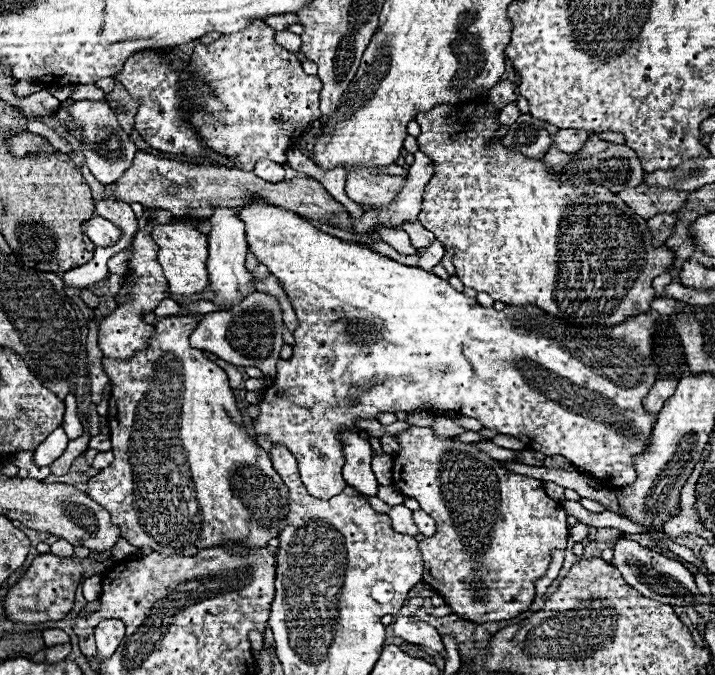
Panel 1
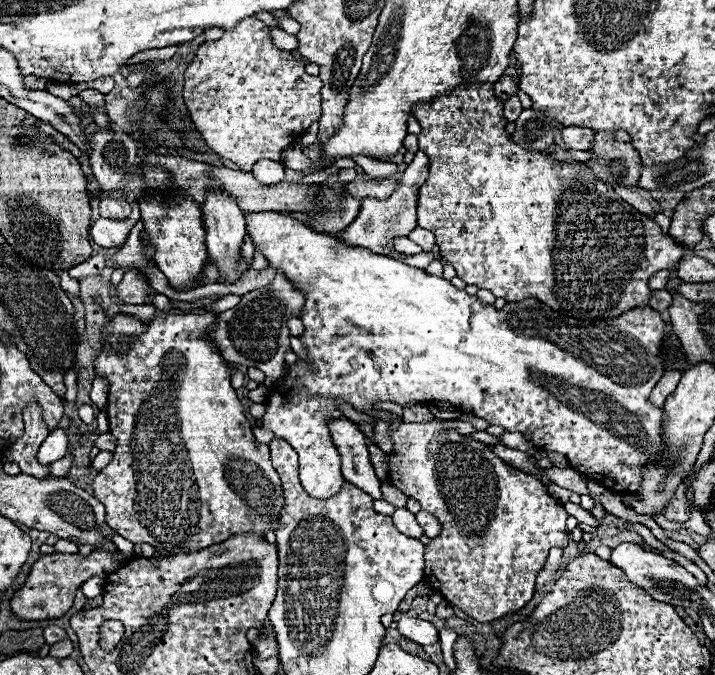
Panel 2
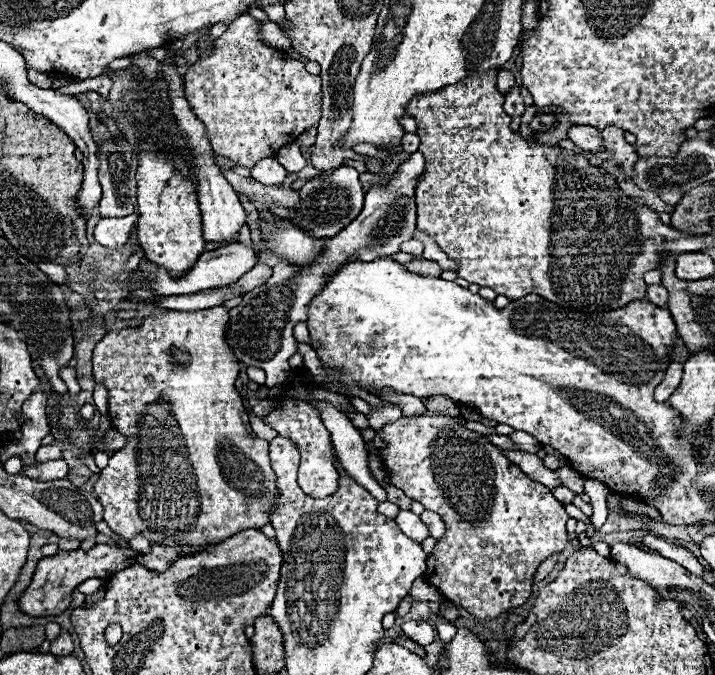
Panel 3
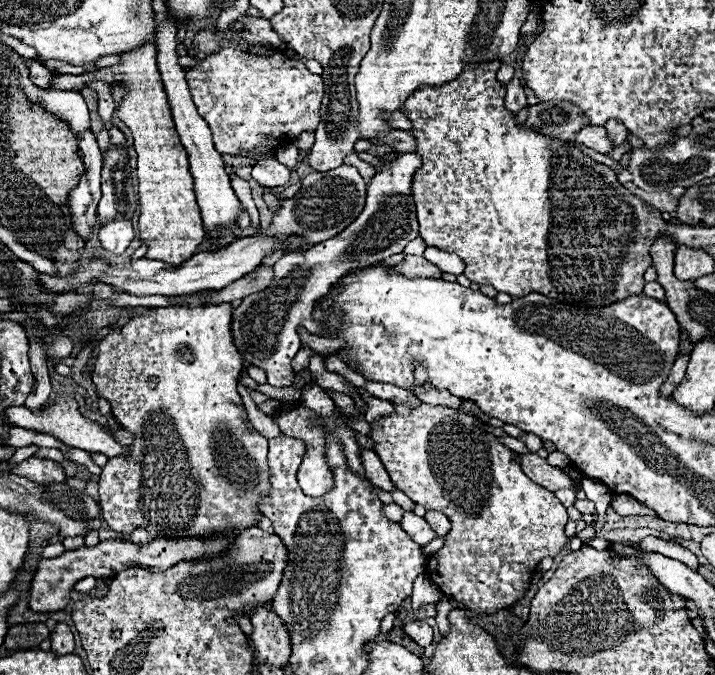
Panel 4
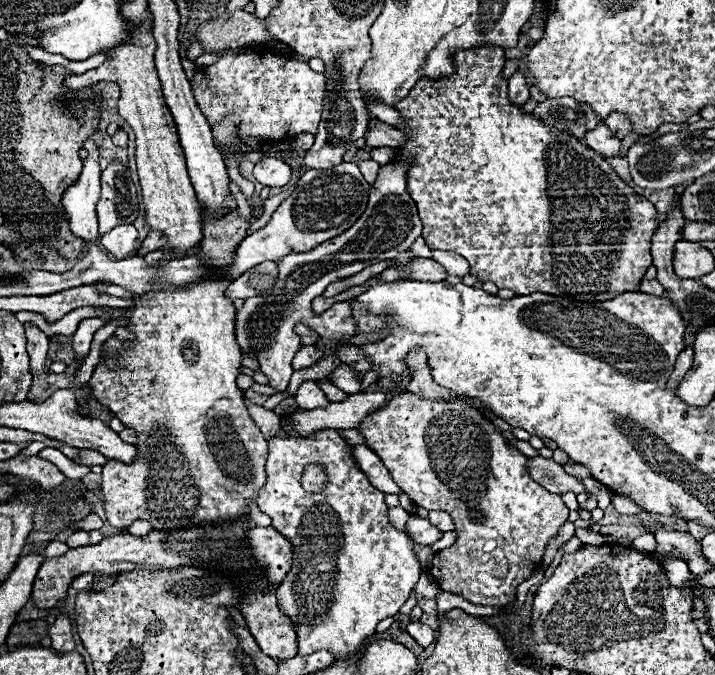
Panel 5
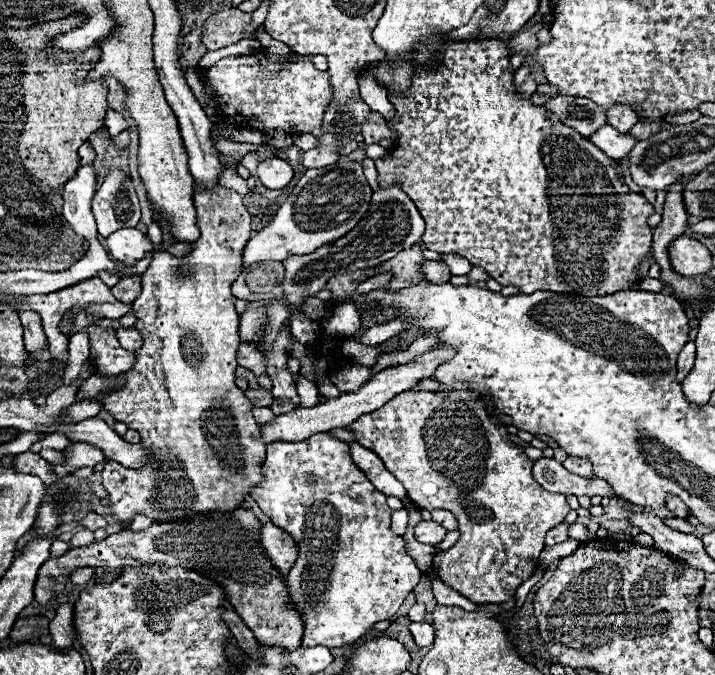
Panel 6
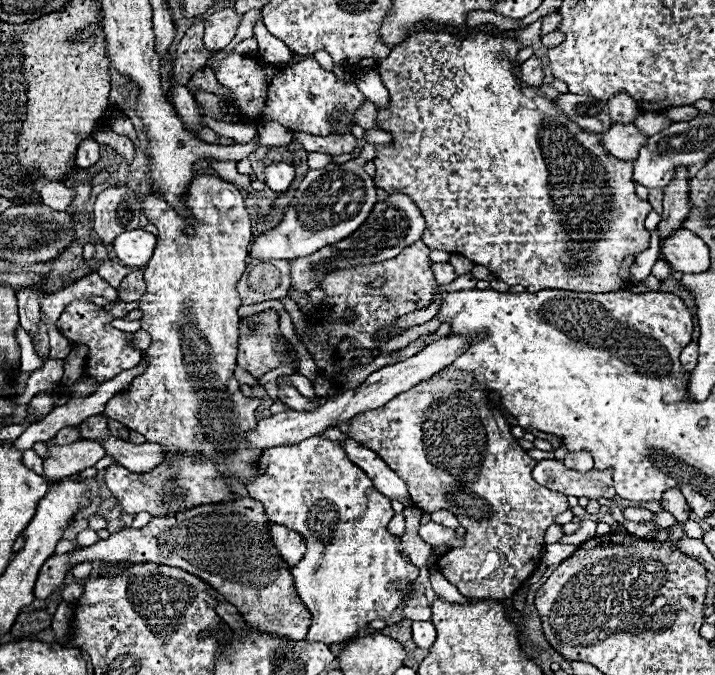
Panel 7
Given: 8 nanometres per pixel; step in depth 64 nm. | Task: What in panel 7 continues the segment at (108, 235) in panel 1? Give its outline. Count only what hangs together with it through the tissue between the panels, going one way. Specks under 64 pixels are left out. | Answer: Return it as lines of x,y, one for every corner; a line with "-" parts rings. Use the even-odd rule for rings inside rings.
130,230
130,232
120,234
112,246
124,266
142,268
148,264
150,256
154,252
156,236
150,232
144,232
144,230

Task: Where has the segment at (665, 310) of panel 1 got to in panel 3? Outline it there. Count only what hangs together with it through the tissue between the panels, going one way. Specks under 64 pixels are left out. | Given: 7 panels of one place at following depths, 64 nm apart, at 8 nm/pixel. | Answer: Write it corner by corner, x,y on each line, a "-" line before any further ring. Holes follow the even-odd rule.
650,284
650,286
646,288
646,298
648,298
650,302
654,302
654,304
662,304
662,306
666,306
666,302
668,302
668,292
666,292
664,286

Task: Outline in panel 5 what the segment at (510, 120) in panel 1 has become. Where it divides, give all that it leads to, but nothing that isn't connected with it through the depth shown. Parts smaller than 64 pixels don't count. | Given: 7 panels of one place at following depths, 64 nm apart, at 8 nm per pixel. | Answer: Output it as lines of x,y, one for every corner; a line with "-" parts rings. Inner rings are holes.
514,72
508,82
510,82
508,84
508,96
510,96
510,100
514,104
518,104
518,106
526,104
528,98
530,98
530,84
526,82
524,72

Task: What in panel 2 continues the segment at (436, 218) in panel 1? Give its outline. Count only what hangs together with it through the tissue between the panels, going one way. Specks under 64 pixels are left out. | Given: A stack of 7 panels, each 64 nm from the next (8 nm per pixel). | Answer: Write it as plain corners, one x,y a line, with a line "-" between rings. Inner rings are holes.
468,84
468,86
458,86
450,90
448,94
436,96
430,102
418,102
412,106
412,116
420,122
422,132
418,134
420,140
420,150
428,156
430,160
430,172
426,182
420,188
418,194
418,226
434,232
436,244
440,246
442,256
456,268
458,278
462,278
466,284
476,284
478,288
490,290
496,298
504,298
508,302
514,300
524,300
526,296
534,296
542,300
544,304
550,304
550,308
560,310
560,312
578,312
578,318
584,320
598,320
606,316
620,316
622,312
648,304
650,300
650,288
648,288
648,278
656,274
658,270
668,270
676,266
680,258
684,258
688,252
694,252
686,248
684,244
676,242
672,236
664,234
662,228
654,222
654,216
646,216
638,212
634,206
624,202
610,184
602,182
596,178
592,168
586,168
584,162
558,162
554,160
548,152
540,150
526,150
524,146
516,144
508,134
506,134
506,124
508,120
502,116
502,106
504,102
494,96
492,90
494,84

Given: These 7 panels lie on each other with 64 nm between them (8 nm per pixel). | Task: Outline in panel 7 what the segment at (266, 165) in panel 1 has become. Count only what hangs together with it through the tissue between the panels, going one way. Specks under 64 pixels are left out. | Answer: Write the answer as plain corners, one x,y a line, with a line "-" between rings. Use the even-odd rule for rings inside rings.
274,162
266,168
264,172
264,182
270,186
270,190
274,192
286,192
294,180
294,166
286,164
286,162

